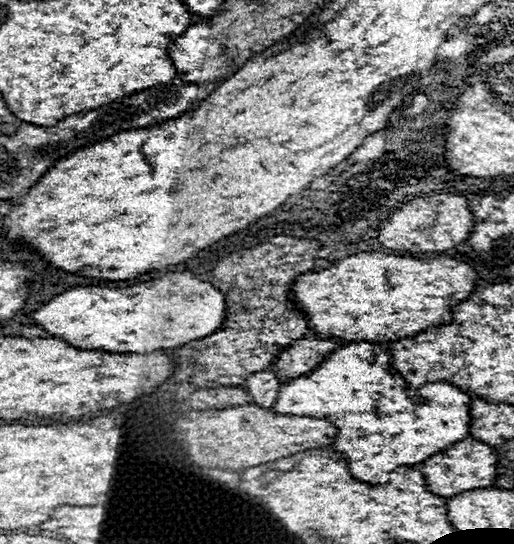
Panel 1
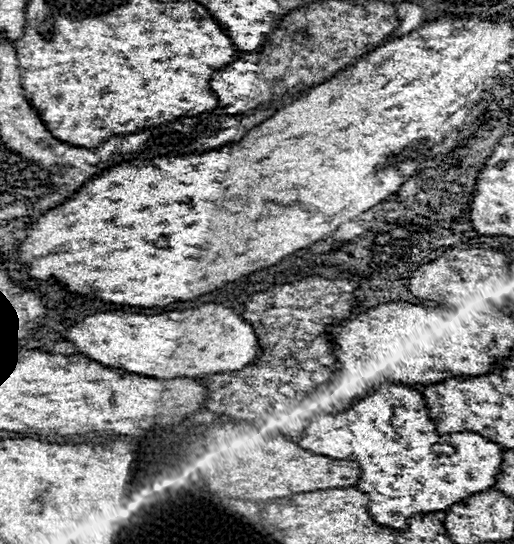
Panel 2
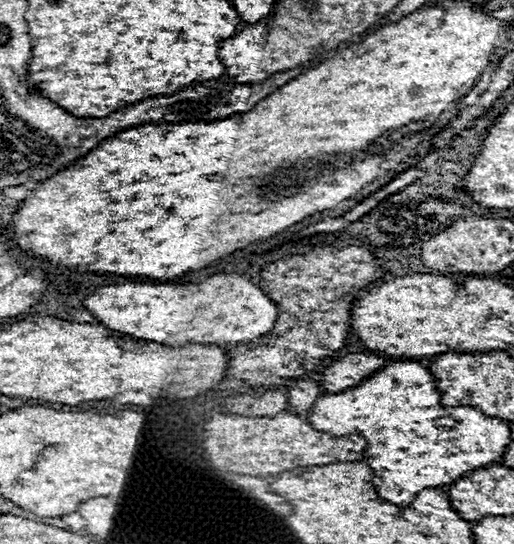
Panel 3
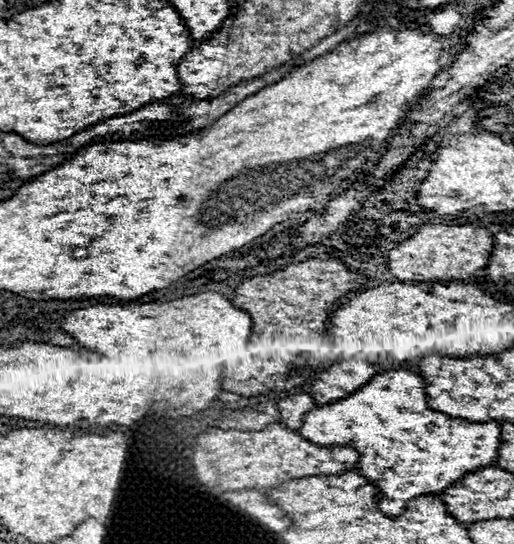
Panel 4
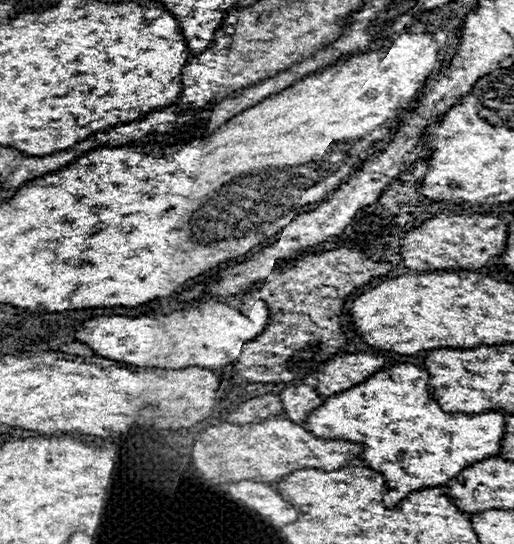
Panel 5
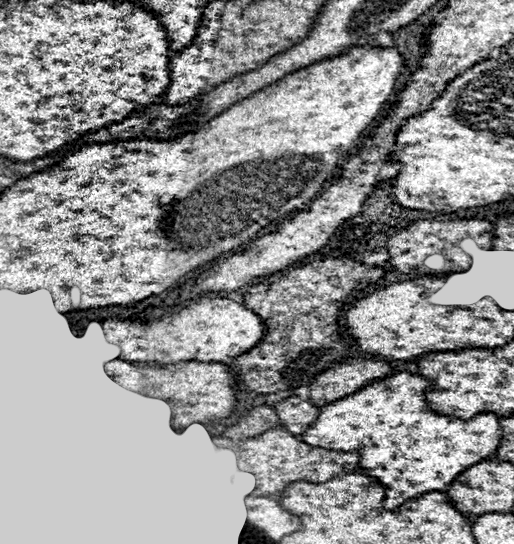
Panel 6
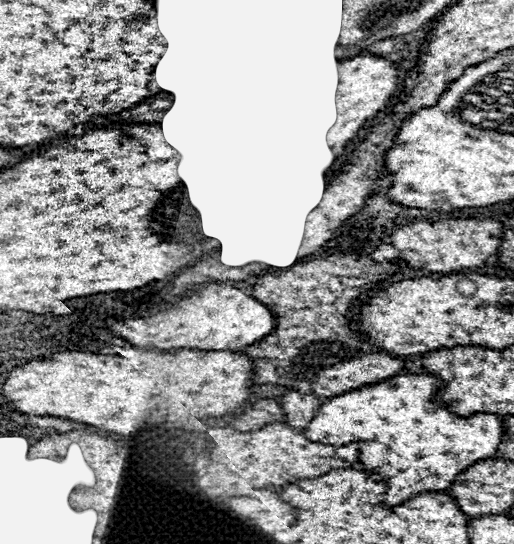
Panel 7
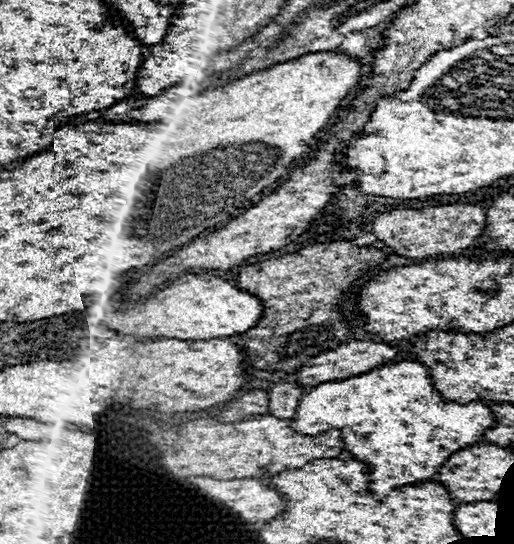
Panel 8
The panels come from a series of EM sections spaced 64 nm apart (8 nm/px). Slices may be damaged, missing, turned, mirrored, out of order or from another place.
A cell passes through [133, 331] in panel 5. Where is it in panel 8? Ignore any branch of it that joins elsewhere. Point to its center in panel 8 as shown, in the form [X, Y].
[196, 307]

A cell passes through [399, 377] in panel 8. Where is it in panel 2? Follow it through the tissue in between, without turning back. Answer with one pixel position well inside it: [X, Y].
[389, 433]

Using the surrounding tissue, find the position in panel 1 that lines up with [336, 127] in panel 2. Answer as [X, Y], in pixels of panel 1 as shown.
[293, 85]

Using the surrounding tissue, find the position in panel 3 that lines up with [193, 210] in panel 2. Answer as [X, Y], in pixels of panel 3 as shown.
[203, 179]

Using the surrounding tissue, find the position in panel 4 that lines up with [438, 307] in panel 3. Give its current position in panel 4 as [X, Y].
[407, 315]

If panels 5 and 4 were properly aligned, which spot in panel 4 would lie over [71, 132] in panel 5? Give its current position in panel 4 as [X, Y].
[70, 124]

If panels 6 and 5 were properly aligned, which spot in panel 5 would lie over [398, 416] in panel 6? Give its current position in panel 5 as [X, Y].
[407, 410]

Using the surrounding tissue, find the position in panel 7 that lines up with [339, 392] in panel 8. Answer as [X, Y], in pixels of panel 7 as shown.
[359, 404]

